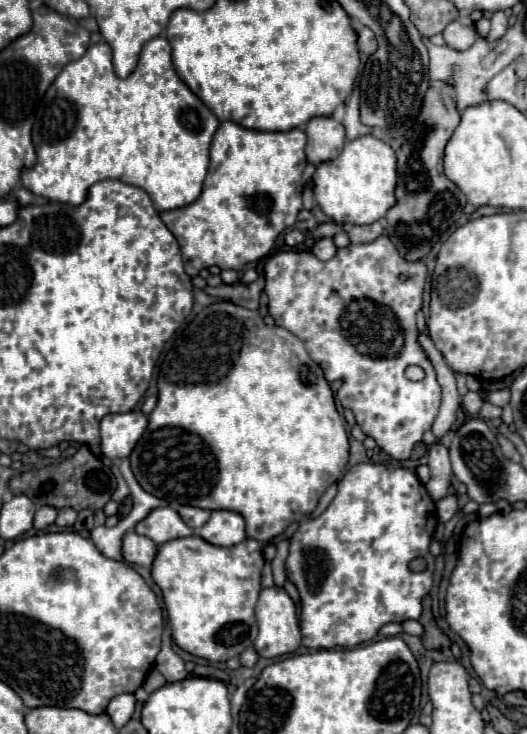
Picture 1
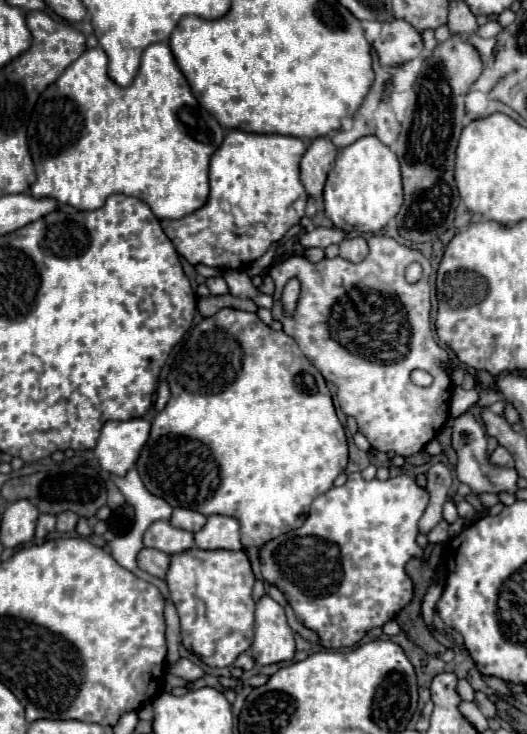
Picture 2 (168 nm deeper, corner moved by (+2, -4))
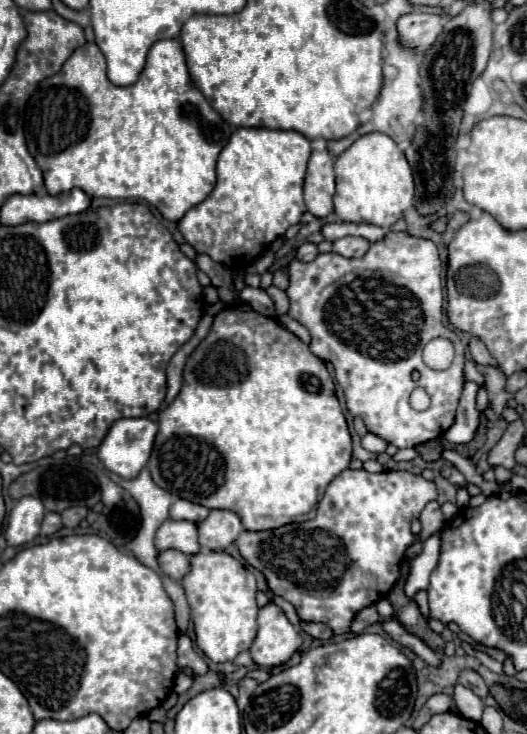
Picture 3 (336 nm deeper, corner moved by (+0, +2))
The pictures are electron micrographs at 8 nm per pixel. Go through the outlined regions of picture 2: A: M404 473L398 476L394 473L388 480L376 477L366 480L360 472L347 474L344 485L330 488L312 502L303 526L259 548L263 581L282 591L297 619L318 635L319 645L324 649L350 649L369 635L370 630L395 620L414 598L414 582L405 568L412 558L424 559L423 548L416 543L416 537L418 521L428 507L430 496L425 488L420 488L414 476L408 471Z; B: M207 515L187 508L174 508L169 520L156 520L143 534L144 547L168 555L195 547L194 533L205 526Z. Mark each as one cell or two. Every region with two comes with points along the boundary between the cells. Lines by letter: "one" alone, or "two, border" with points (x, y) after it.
A: one
B: two, border (169, 519), (177, 527), (193, 533)

